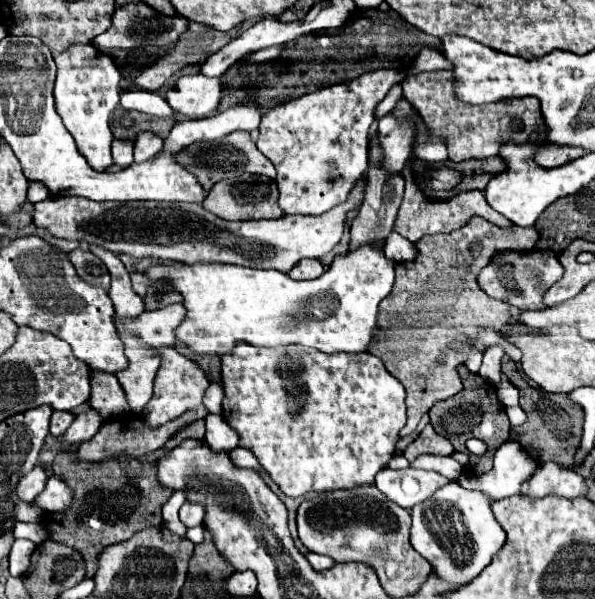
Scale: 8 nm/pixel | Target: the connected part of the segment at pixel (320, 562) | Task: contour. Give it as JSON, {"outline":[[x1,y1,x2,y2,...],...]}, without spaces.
{"outline":[[313,552,305,554,305,558,307,558,307,562,313,566,313,570,327,570,327,568,331,568,331,566,335,564,331,558,321,556,321,554,313,554]]}

